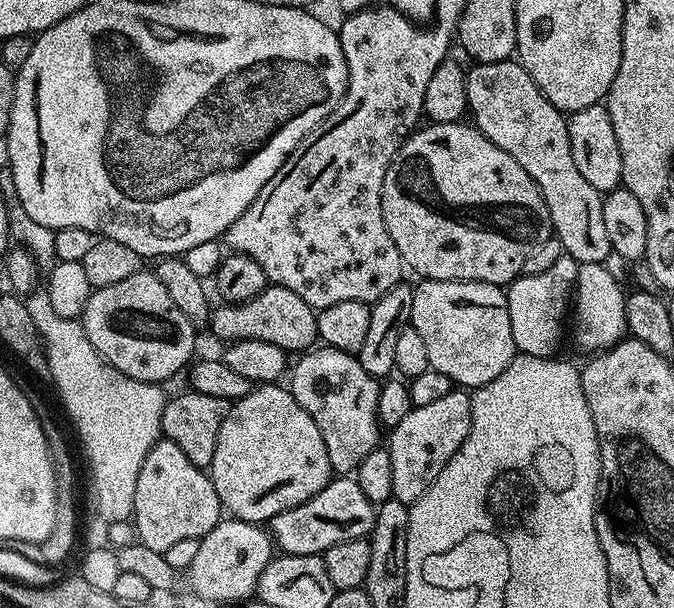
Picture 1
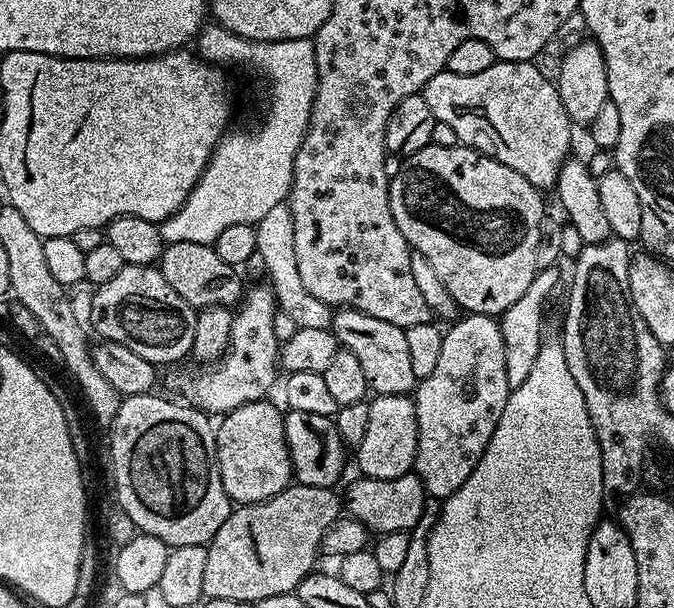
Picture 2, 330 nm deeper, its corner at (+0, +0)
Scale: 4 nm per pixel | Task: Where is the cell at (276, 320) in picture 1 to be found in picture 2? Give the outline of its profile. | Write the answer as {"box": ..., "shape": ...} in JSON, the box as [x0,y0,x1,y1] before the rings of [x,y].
{"box":[158,242,245,309],"shape":[[[174,242],[167,245],[158,261],[160,272],[174,286],[178,298],[182,298],[194,309],[212,308],[215,304],[225,306],[239,305],[245,291],[243,284],[235,276],[233,265],[222,262],[218,258],[215,247],[210,244],[199,244],[198,242]]]}

